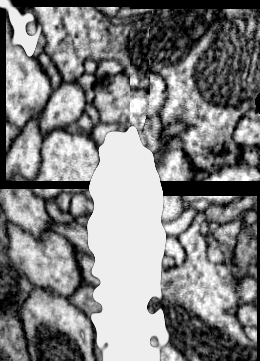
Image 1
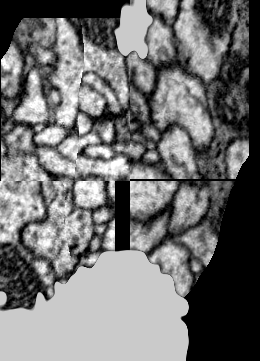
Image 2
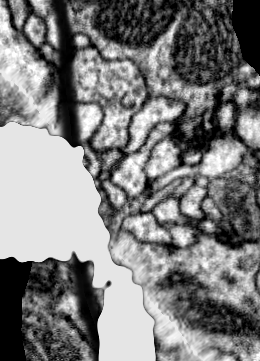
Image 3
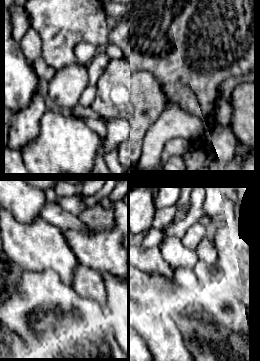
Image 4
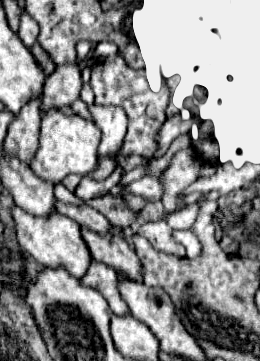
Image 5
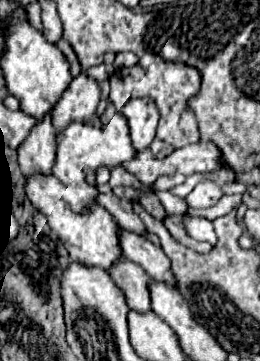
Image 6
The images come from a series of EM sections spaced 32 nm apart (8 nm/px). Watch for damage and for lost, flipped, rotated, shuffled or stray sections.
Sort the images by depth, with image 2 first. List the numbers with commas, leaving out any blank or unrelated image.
2, 6, 1, 5, 3, 4

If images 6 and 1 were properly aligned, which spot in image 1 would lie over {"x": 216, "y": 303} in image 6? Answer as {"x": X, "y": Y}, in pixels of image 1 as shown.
{"x": 182, "y": 316}

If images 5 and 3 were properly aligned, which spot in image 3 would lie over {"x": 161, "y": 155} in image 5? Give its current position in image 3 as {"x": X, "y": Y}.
{"x": 138, "y": 145}

